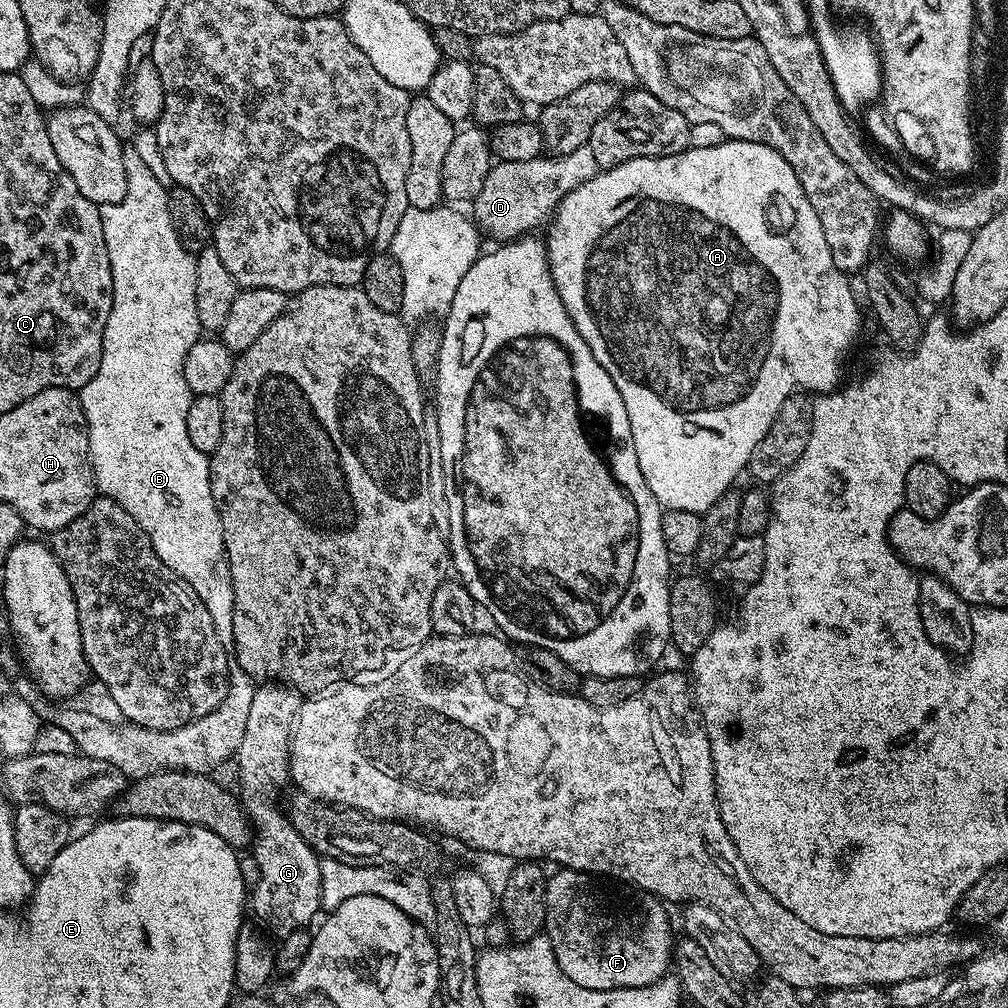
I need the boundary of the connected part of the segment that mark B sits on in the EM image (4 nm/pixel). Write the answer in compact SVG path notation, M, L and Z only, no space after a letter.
M125 147L124 161L126 198L117 204L99 205L102 234L106 238L112 271L112 309L110 318L106 318L102 338L102 362L98 374L94 374L94 378L90 378L78 392L88 423L92 479L95 491L120 503L122 510L126 510L126 514L130 514L148 535L158 558L162 558L162 562L181 576L198 598L202 598L206 610L210 610L222 646L231 649L234 590L232 577L228 574L222 522L218 506L214 506L209 457L194 450L194 442L190 442L190 434L186 434L186 410L190 410L193 397L190 386L186 386L186 354L190 354L190 346L202 336L196 301L198 265L170 218L168 188L154 178L154 173L147 168L146 162L142 162L135 148Z

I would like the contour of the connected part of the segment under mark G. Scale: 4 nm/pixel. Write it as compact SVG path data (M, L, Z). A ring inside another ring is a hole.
M279 682L261 683L254 702L250 702L246 734L234 757L234 765L240 771L238 795L254 829L256 868L261 876L256 889L250 892L250 912L269 933L277 932L280 938L307 929L308 923L322 912L321 857L301 838L298 830L294 830L282 807L282 796L280 800L280 791L290 784L288 755L301 703L301 693L296 689Z

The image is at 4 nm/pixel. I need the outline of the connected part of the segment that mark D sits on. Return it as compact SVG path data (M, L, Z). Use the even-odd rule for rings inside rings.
M587 146L578 150L570 150L570 154L553 156L541 154L530 158L530 162L493 163L486 174L486 182L482 182L482 190L471 201L471 219L485 237L495 242L515 240L531 233L540 223L551 217L556 208L582 182L590 182L597 172L601 171L598 161L594 159L594 150Z

